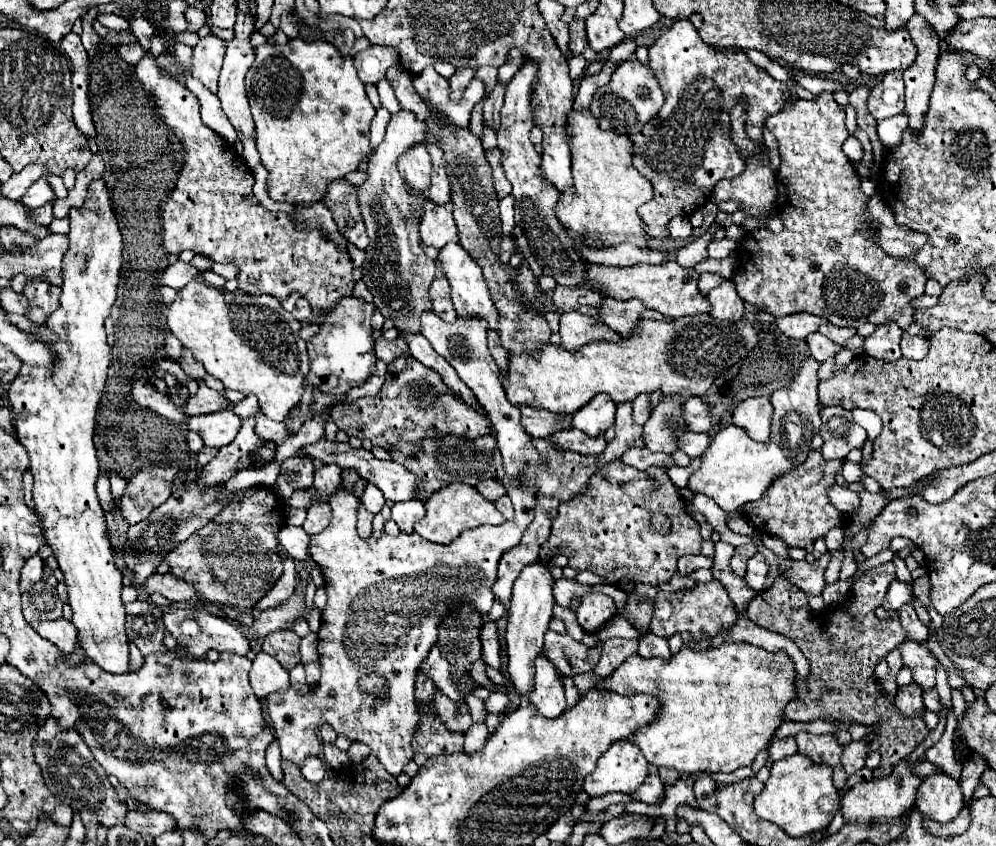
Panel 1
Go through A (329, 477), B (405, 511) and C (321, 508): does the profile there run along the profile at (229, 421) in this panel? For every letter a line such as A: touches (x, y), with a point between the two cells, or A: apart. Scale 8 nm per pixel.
A: apart
B: apart
C: apart

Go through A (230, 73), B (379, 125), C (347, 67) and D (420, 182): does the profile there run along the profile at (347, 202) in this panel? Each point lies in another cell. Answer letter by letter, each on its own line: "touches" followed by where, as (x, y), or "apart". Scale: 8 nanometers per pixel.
A: apart
B: apart
C: touches (328, 186)
D: apart

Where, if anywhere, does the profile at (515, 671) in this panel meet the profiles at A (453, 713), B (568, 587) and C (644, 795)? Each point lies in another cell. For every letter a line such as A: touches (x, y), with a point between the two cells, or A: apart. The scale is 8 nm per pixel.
A: apart
B: touches (553, 592)
C: apart

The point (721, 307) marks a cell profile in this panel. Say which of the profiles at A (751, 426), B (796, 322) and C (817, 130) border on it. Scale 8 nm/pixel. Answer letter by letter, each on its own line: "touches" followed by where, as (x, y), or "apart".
A: apart
B: apart
C: touches (736, 291)

